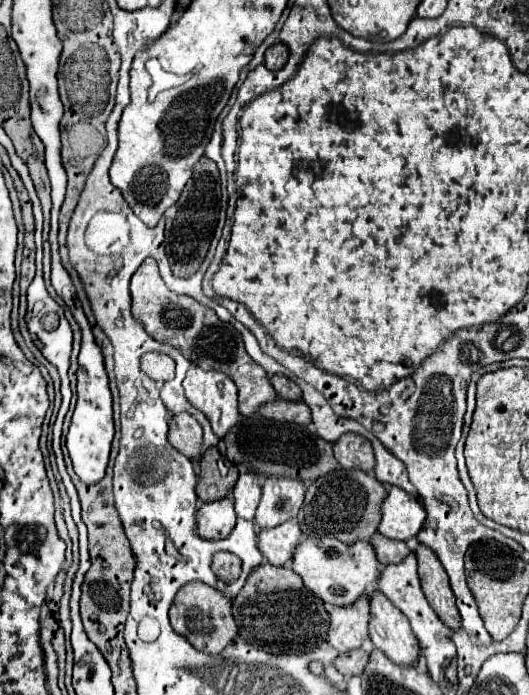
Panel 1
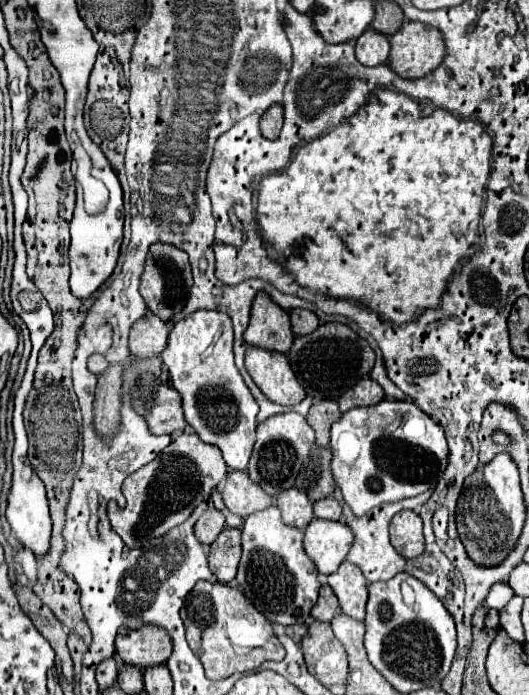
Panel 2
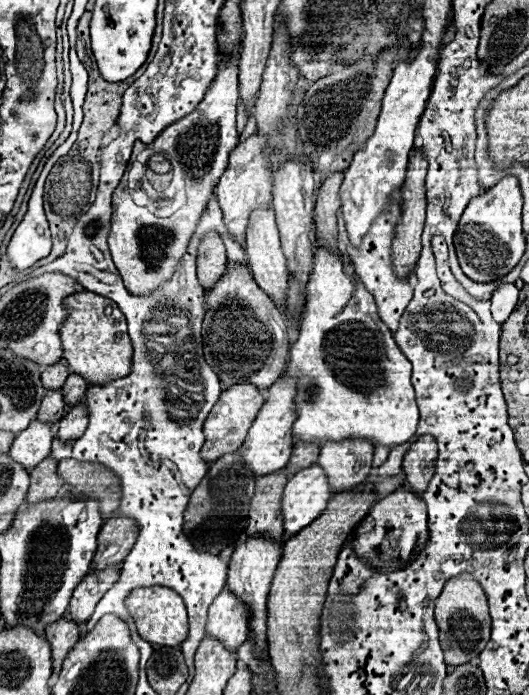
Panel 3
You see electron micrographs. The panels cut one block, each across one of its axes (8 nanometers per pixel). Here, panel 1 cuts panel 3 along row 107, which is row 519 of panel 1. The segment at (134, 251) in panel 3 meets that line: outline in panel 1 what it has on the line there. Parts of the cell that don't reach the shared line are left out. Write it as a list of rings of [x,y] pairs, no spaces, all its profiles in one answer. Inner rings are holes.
[[[232,498],[206,502],[196,512],[196,520],[198,520],[198,530],[200,530],[202,538],[206,538],[206,540],[226,538],[236,526],[236,514],[234,514]]]

